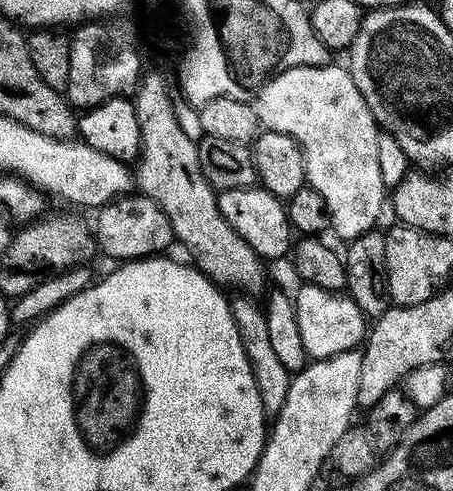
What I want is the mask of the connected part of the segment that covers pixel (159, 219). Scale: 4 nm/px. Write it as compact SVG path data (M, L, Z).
M126 193L117 196L109 203L103 204L96 212L95 234L100 254L110 255L113 261L132 261L160 256L169 246L174 246L175 240L171 221L167 221L167 213L155 205L145 195Z

